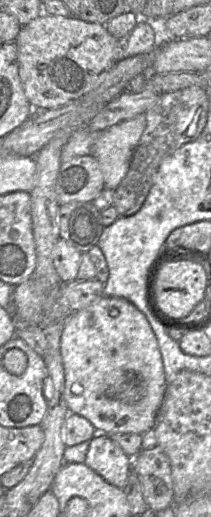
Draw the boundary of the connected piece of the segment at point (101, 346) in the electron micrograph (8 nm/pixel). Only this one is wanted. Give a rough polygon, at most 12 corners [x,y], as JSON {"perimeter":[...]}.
{"perimeter":[[69,313],[65,400],[98,433],[151,430],[167,382],[145,315]]}

